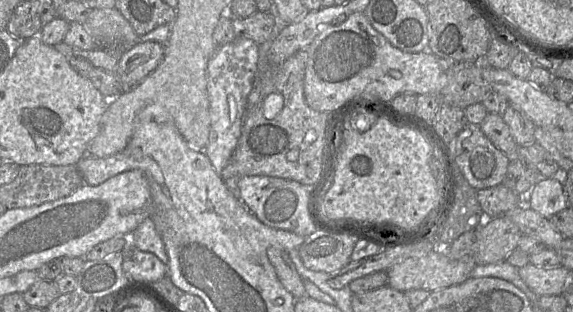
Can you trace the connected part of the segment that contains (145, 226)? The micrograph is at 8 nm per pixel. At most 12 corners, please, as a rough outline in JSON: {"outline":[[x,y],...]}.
{"outline":[[151,218],[128,236],[128,247],[156,255],[166,267],[169,258]]}

